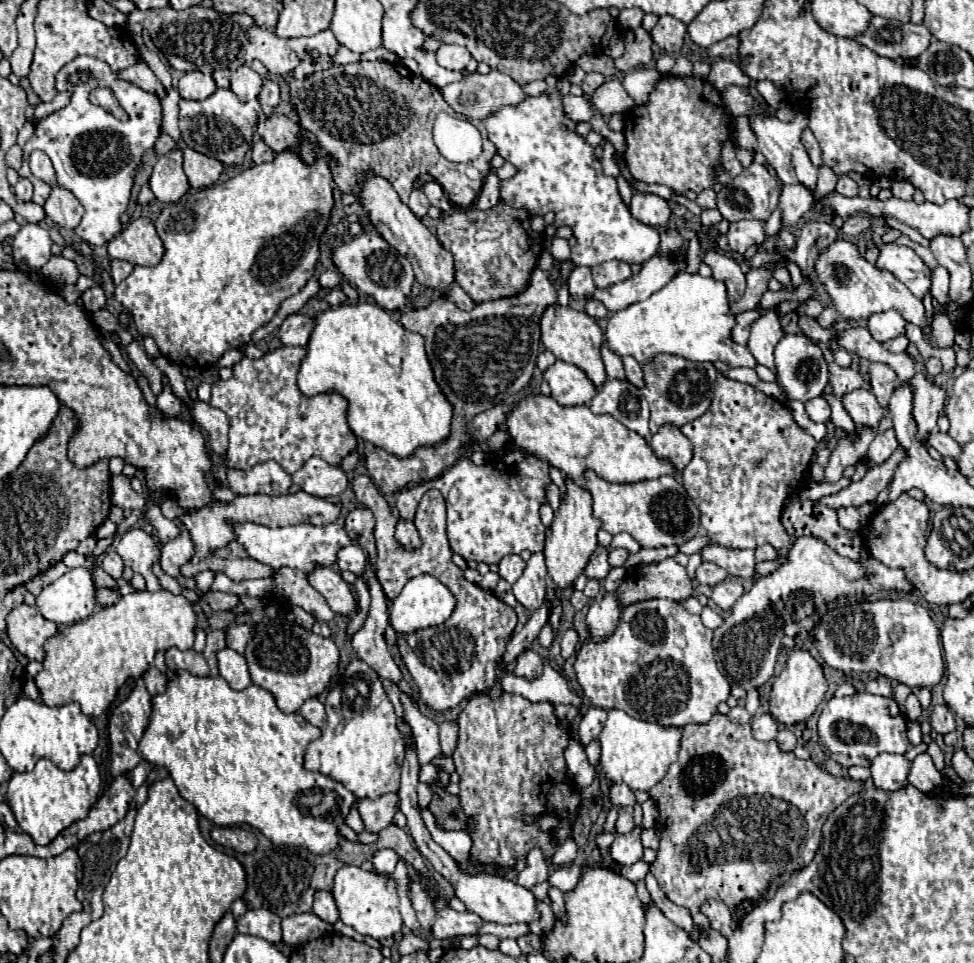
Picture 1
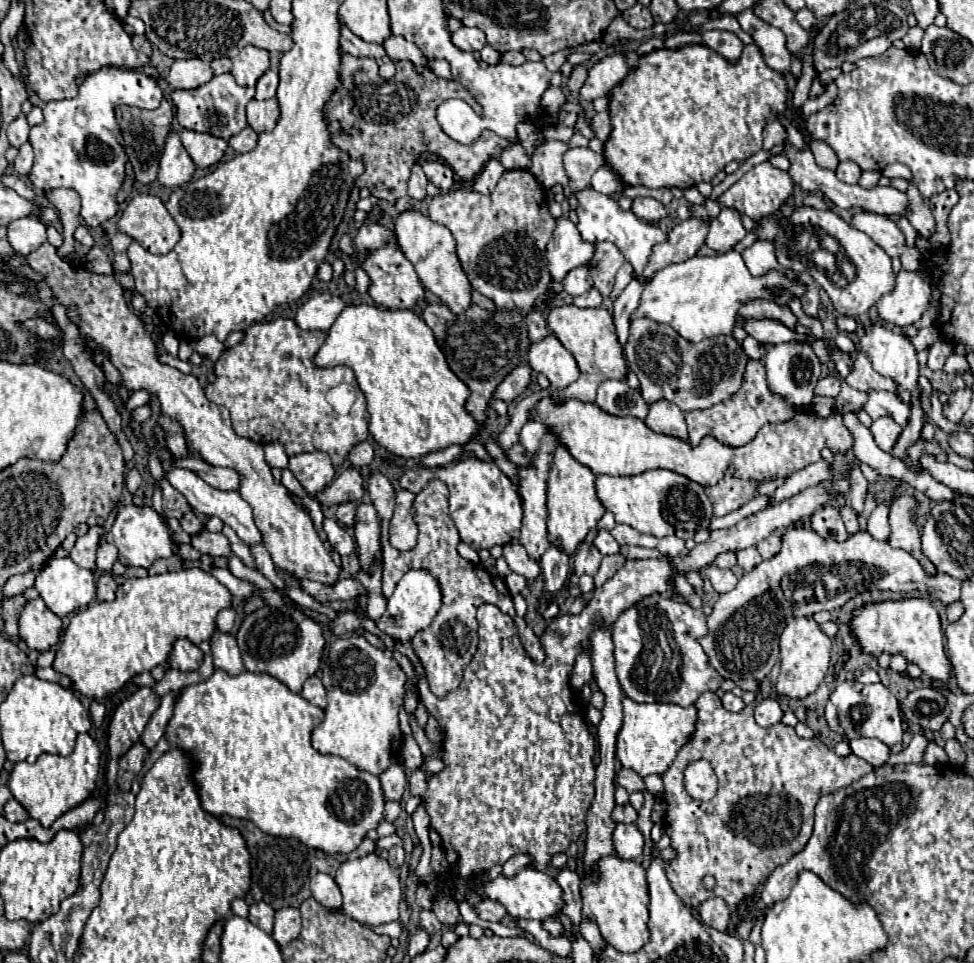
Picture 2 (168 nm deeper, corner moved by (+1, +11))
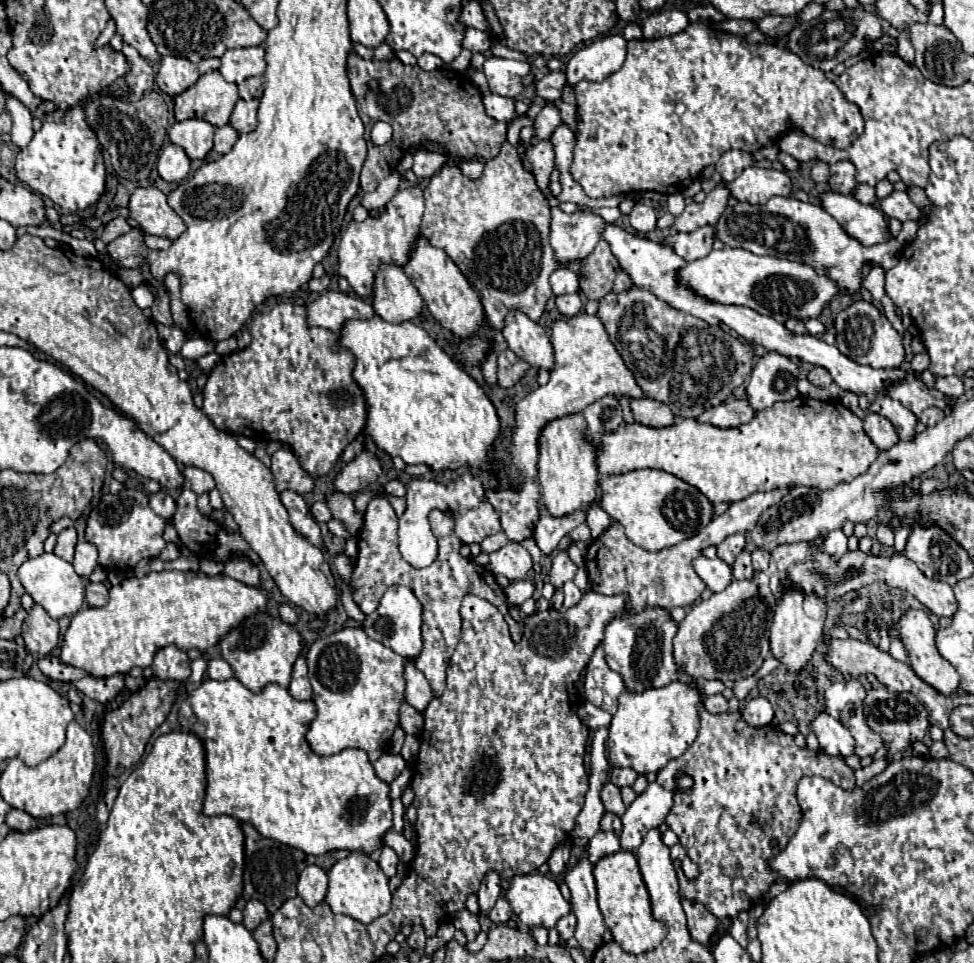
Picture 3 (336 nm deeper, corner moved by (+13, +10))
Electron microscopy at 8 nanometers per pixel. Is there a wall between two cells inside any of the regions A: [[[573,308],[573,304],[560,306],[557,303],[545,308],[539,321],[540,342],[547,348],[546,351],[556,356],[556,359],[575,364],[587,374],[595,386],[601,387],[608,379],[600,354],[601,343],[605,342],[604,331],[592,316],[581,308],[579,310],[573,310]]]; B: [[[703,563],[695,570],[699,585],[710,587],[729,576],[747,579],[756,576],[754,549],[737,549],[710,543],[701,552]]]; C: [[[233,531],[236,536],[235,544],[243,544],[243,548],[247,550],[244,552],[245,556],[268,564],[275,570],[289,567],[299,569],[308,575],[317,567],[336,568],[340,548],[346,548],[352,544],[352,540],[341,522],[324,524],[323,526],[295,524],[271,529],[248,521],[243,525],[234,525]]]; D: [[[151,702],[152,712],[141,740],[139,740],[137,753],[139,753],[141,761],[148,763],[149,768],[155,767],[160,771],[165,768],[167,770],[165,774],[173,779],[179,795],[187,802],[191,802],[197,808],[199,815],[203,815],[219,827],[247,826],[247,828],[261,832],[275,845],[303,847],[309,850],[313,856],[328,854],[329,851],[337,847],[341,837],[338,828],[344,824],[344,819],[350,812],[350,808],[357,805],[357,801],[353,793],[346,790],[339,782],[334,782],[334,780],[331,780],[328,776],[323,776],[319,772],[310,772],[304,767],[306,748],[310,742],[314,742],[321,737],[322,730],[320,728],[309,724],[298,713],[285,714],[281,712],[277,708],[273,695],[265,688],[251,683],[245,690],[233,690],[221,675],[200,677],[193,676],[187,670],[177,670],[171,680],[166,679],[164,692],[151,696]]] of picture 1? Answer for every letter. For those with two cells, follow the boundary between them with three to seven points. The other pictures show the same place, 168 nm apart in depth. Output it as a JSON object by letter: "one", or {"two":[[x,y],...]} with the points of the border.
{"A":"one","B":{"two":[[703,562],[711,561],[716,563],[729,575]]},"C":"one","D":"one"}

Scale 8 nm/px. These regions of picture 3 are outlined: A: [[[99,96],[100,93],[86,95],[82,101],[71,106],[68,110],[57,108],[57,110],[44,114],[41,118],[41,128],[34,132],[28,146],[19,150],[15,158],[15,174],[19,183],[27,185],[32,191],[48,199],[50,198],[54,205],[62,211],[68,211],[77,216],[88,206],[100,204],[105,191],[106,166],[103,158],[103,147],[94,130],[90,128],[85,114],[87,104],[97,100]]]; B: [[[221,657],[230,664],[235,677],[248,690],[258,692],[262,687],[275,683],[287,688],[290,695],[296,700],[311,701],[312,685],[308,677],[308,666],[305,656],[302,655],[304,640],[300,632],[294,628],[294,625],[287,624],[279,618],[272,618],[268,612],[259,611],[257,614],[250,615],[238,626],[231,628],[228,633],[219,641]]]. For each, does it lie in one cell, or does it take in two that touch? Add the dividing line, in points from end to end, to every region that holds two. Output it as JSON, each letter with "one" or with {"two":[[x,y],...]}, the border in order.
{"A":"one","B":{"two":[[301,654],[293,664],[287,689]]}}

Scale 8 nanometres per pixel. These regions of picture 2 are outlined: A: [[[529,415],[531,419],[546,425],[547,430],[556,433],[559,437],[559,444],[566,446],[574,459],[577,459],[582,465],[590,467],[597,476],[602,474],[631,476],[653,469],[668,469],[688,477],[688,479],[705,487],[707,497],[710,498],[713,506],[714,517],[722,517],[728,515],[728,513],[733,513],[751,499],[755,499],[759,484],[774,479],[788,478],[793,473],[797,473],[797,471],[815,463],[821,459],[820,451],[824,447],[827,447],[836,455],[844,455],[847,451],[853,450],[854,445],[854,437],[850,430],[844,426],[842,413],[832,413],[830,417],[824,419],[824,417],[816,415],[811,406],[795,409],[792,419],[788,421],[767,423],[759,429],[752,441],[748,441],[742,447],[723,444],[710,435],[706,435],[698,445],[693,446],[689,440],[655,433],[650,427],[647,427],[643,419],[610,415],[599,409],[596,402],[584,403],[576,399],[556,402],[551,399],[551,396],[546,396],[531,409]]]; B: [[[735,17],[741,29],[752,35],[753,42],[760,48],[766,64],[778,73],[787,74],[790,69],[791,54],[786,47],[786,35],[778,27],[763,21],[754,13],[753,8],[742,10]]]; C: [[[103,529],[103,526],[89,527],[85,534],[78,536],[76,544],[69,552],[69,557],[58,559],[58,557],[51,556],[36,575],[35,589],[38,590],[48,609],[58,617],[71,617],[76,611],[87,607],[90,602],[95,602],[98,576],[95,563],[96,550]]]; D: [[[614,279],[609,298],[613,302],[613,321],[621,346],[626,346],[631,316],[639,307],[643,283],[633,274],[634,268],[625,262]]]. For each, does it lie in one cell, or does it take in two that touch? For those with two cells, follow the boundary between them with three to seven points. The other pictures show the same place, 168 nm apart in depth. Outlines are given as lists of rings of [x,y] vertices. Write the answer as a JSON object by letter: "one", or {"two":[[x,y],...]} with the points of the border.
{"A":{"two":[[758,484],[754,480],[738,478],[729,467],[715,485],[708,485],[705,488]]},"B":"one","C":{"two":[[69,558],[78,565],[96,573]]},"D":{"two":[[634,275],[623,289],[614,302]]}}

